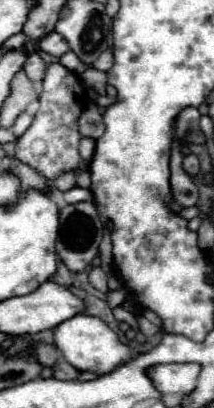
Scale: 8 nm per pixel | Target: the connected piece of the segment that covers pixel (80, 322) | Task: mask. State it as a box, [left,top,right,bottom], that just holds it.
[53,314,133,376]

